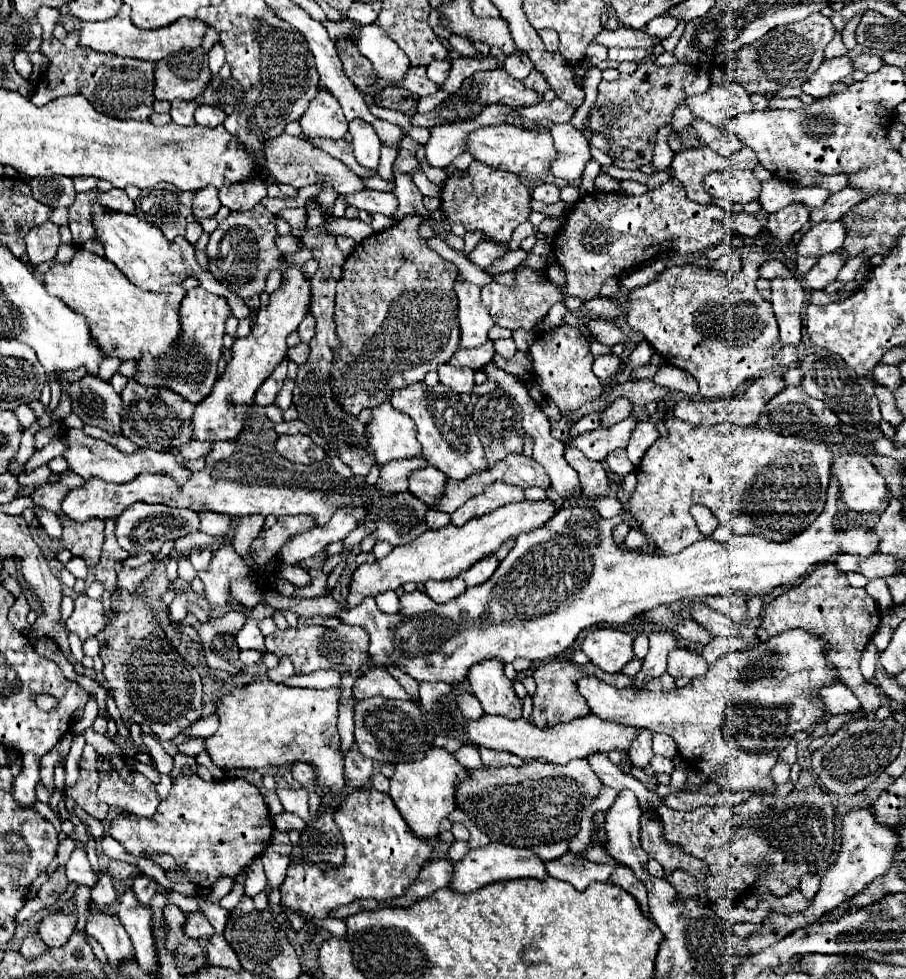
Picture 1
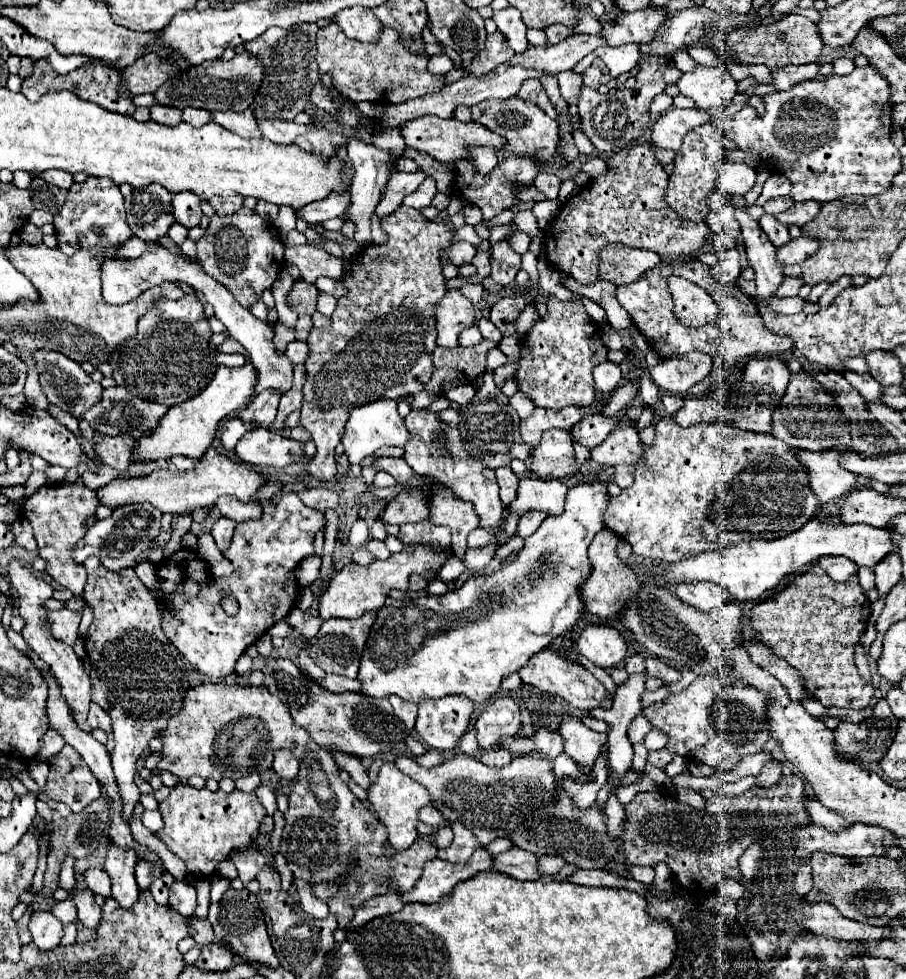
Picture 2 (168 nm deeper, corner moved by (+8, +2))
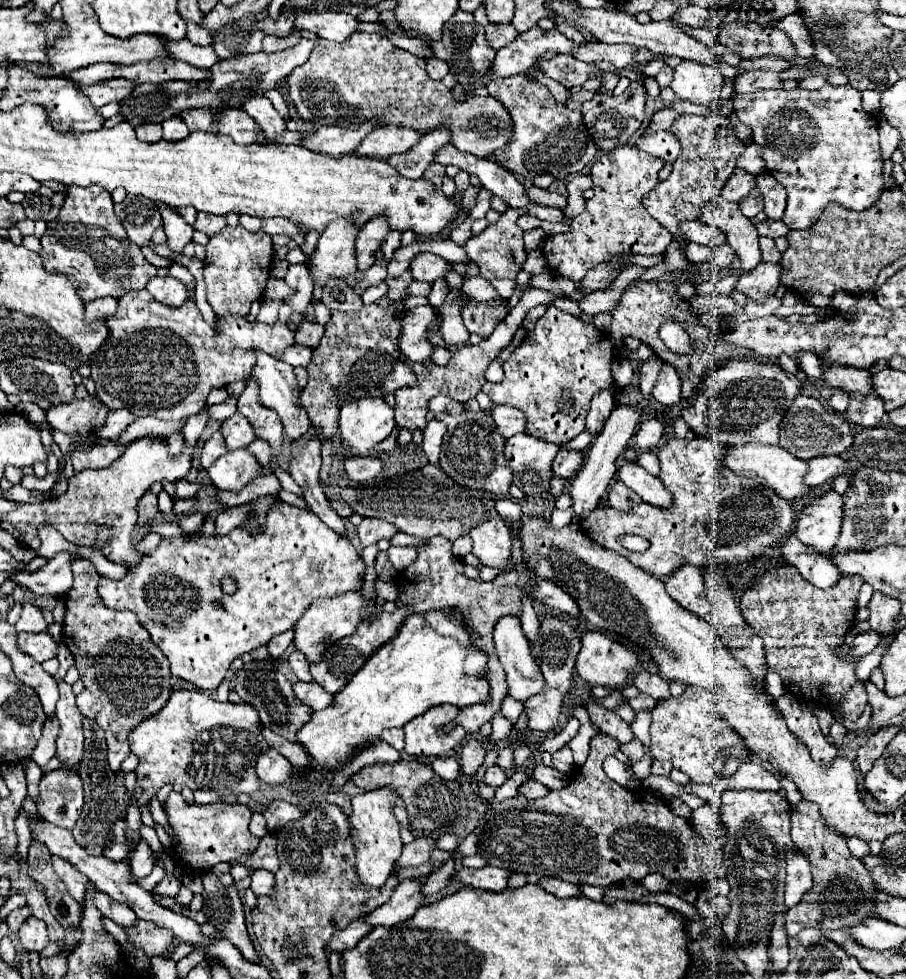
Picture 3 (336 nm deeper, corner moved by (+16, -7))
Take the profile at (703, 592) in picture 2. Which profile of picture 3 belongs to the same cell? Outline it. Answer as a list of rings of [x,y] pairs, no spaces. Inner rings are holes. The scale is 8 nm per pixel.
[[[680,566],[672,576],[664,578],[666,592],[688,612],[706,618],[712,612],[712,604],[704,598],[704,578],[698,566]]]

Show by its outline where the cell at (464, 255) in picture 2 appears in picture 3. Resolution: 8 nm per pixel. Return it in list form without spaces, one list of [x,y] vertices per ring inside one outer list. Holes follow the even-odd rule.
[[[420,252],[410,262],[410,272],[416,282],[430,284],[438,278],[444,278],[448,274],[448,270],[450,270],[450,262],[436,256],[436,254],[430,254],[430,252]]]

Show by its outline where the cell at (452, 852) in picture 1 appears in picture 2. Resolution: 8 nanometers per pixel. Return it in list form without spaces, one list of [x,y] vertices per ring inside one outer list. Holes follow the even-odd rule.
[[[296,879],[296,885],[298,885],[298,893],[300,893],[300,901],[304,901],[304,911],[312,917],[326,917],[328,915],[328,905],[322,903],[322,901],[316,901],[310,891],[308,891],[308,883],[302,881],[302,879]]]

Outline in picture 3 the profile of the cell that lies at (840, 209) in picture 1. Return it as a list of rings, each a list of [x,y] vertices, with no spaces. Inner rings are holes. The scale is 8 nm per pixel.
[[[764,220],[764,222],[756,222],[754,226],[756,226],[756,230],[758,230],[760,236],[772,238],[772,240],[776,240],[780,236],[786,236],[790,232],[790,228],[784,226],[782,220]]]

